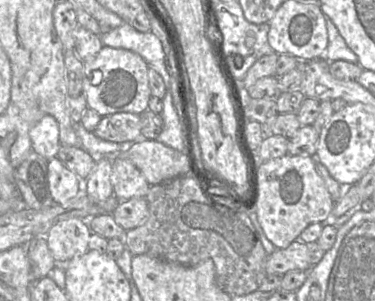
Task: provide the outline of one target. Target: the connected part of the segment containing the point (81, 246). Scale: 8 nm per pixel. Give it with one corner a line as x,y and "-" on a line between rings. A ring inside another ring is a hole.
70,218
56,222
47,232
46,240
56,262
69,262
89,250
92,231
88,220

